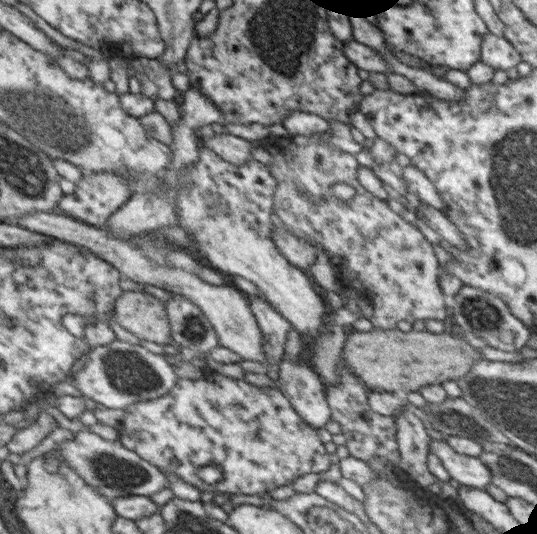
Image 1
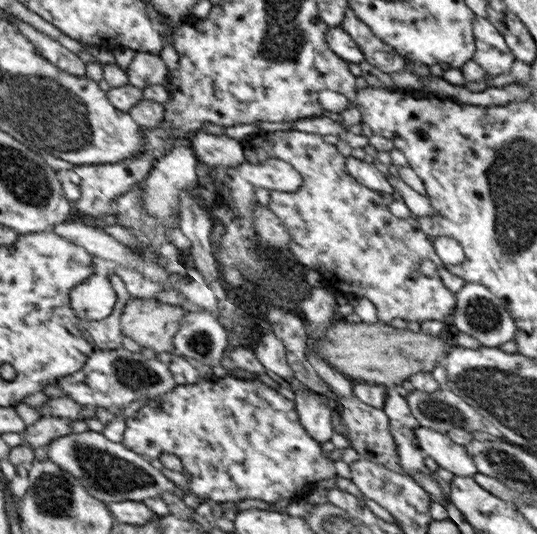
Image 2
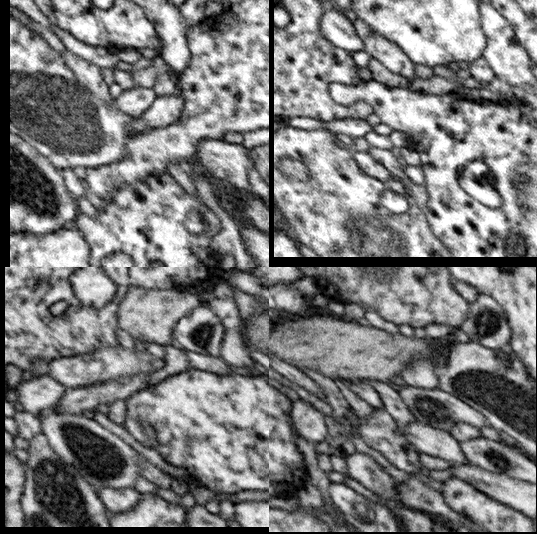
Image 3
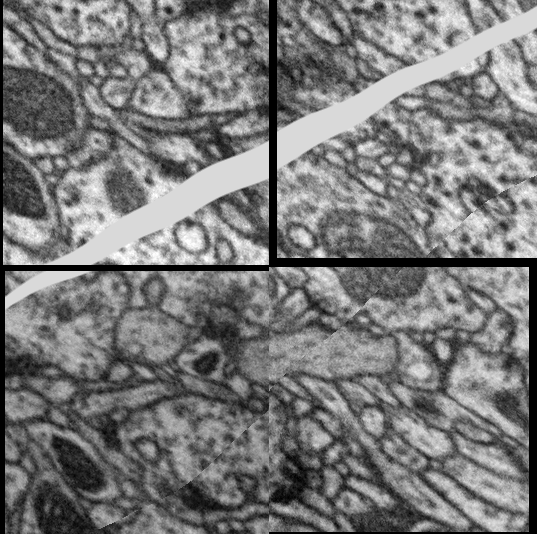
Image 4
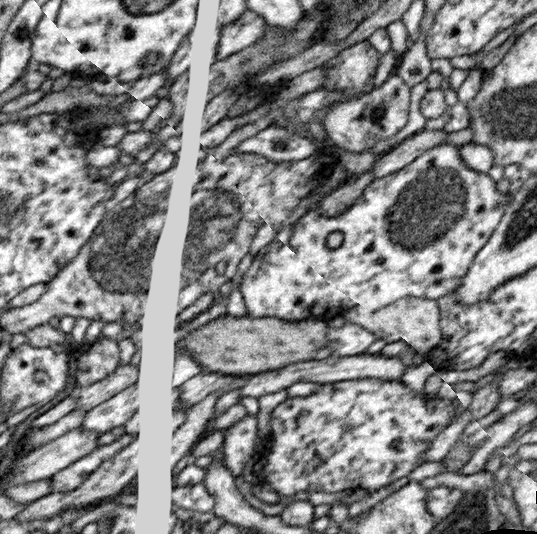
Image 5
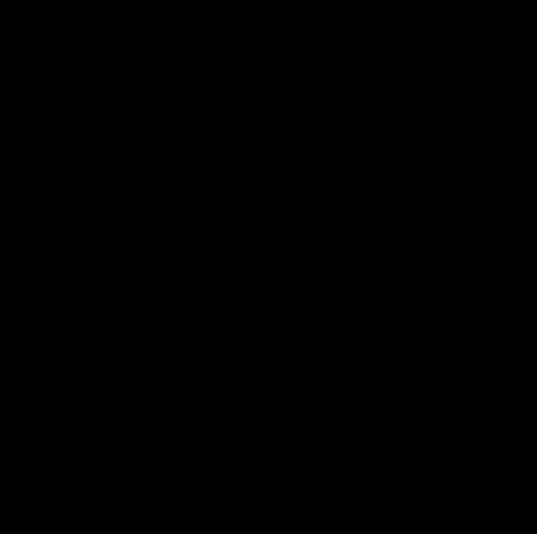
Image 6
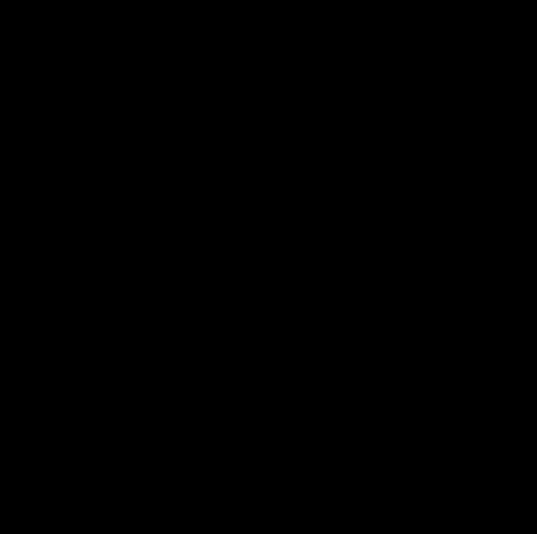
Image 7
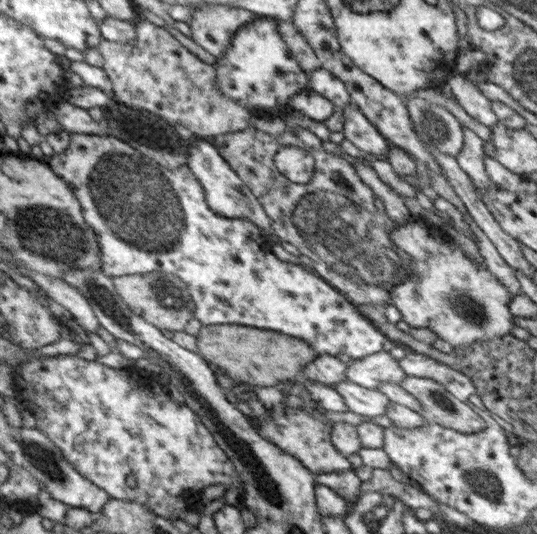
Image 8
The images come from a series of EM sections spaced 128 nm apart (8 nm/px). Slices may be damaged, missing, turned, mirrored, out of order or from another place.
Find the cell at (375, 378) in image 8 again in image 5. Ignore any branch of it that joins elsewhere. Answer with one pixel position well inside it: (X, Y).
(124, 377)

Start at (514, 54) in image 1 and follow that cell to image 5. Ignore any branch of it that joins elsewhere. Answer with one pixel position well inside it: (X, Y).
(14, 56)

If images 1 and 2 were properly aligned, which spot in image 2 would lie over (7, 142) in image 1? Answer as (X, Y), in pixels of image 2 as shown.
(12, 147)

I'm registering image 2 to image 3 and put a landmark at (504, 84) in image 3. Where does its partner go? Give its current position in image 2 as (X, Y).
(494, 90)

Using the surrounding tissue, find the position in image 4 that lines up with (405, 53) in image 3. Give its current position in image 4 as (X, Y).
(397, 50)

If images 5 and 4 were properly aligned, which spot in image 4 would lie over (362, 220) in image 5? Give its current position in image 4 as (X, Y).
(199, 227)

